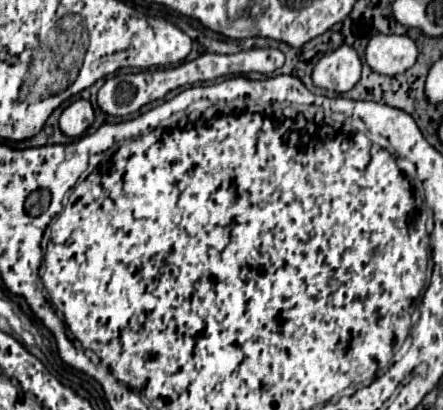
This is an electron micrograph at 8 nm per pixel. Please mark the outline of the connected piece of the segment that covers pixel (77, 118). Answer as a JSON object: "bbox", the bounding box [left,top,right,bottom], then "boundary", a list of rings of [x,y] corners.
{"bbox":[60,100,94,138],"boundary":[[[76,100],[62,112],[60,130],[66,136],[76,138],[76,136],[82,136],[90,128],[92,122],[94,122],[92,104],[88,100]]]}

